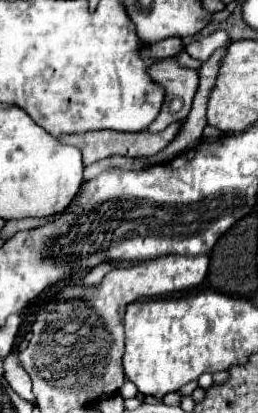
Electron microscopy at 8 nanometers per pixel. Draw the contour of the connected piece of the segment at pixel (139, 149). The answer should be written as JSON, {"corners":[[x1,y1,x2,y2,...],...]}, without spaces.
{"corners":[[179,123,169,125,161,133,117,133,117,131,89,131,77,135,59,137,61,143,79,147,83,153,83,163,93,165,111,155,123,157,147,157,163,151,179,133]]}

